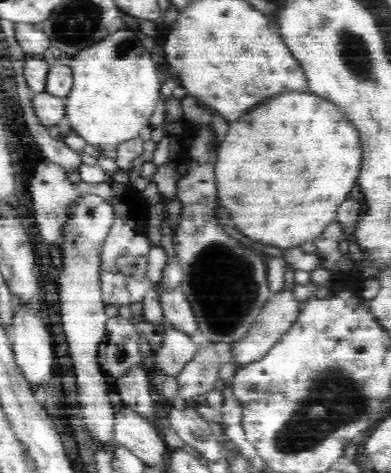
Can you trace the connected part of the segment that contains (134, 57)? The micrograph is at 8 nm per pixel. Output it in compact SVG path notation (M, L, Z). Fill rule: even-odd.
M127 28L117 29L97 43L75 53L70 63L74 82L72 90L65 98L66 116L72 130L82 136L100 152L114 150L121 141L138 137L143 127L150 125L151 116L157 113L157 103L162 101L159 63L151 59L151 53L136 34Z

